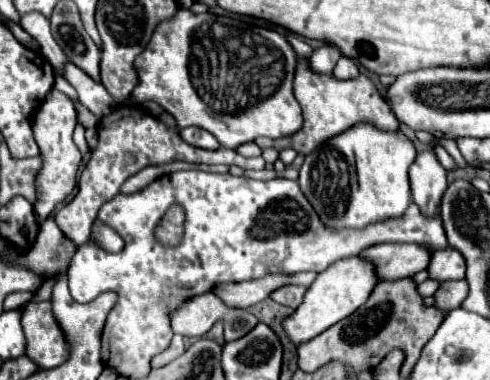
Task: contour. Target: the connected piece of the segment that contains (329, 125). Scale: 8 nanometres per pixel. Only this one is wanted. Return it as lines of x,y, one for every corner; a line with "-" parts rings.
300,58
298,68
296,68
296,78
294,78
294,96
302,106
304,112
304,126
300,132
296,132
290,138
280,138
280,140
270,140
270,138
258,138
256,144
264,148
274,148
282,152
284,148
292,148
298,154
306,156
310,154
316,146
326,142
326,138
334,138
334,134
342,134
342,130
350,130
350,126
356,126
358,122
372,124
374,128
386,130
386,132
398,132
400,124
396,116
392,114
390,106
384,102
376,86
360,74
358,78
352,80
336,80
334,76
324,76
324,74
312,74
308,68
308,60

